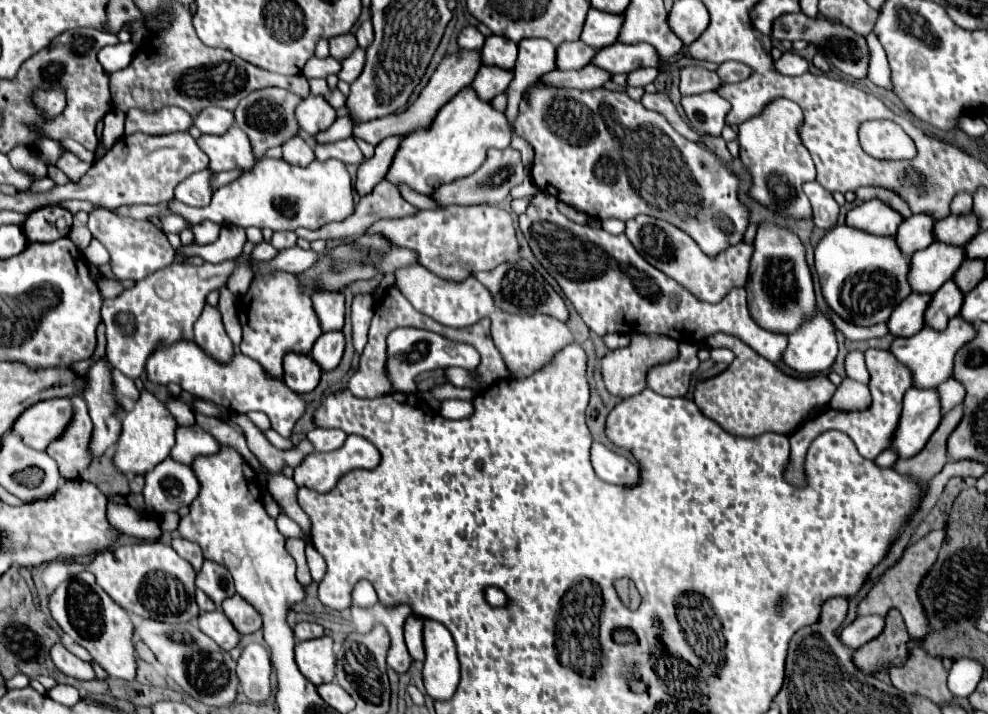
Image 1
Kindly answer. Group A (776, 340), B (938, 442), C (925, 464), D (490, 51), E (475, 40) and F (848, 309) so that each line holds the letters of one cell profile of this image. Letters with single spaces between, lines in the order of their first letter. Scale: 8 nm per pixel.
A
B C
D
E
F

